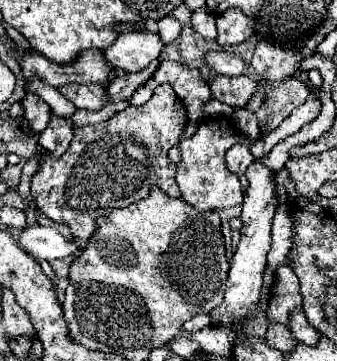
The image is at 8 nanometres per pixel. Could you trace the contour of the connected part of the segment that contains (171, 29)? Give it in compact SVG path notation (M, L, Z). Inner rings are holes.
M166 16L166 18L162 18L158 22L158 34L164 40L164 44L172 44L180 36L180 30L182 30L180 22L174 20L174 18L170 18L170 16Z

